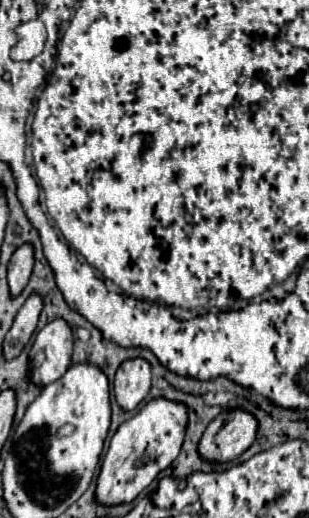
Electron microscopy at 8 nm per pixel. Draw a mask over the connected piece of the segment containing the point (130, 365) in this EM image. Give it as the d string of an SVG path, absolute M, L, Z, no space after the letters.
M145 358L125 360L117 368L115 398L123 410L133 410L151 388L151 366Z

